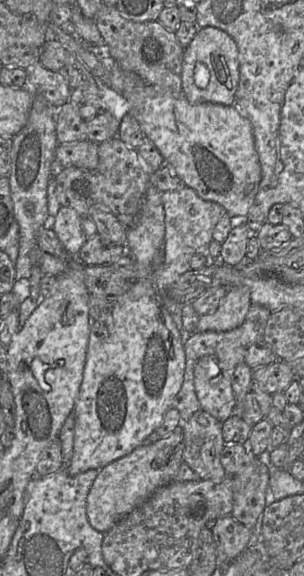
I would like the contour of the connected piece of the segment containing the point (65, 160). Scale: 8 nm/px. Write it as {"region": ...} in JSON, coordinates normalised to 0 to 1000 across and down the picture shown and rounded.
{"region":[[[289,241],[253,248],[194,250],[181,260],[181,276],[211,292],[253,290],[309,297],[326,286],[326,250]]]}

